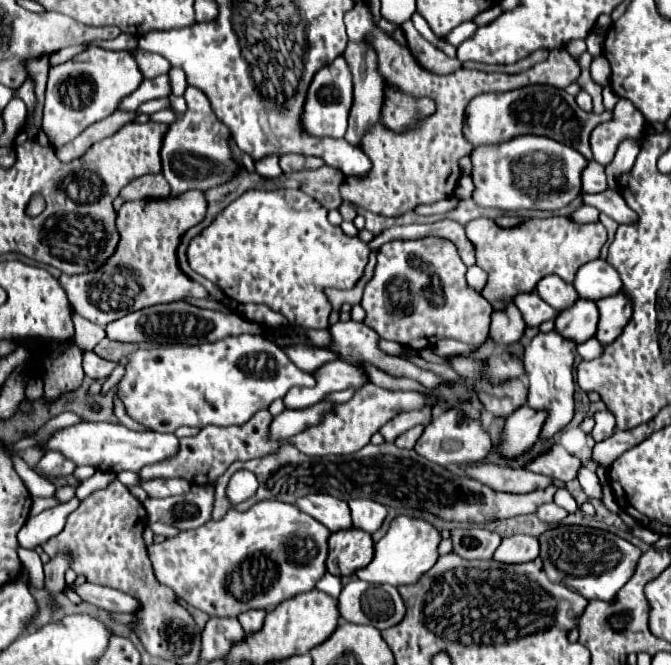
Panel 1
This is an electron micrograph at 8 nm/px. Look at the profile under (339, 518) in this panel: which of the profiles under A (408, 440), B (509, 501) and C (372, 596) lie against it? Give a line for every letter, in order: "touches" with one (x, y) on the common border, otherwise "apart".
A: apart
B: touches (323, 493)
C: apart

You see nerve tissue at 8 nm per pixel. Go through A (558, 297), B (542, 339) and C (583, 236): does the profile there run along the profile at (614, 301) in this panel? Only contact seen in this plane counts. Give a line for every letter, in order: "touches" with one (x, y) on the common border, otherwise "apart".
A: apart
B: apart
C: apart

